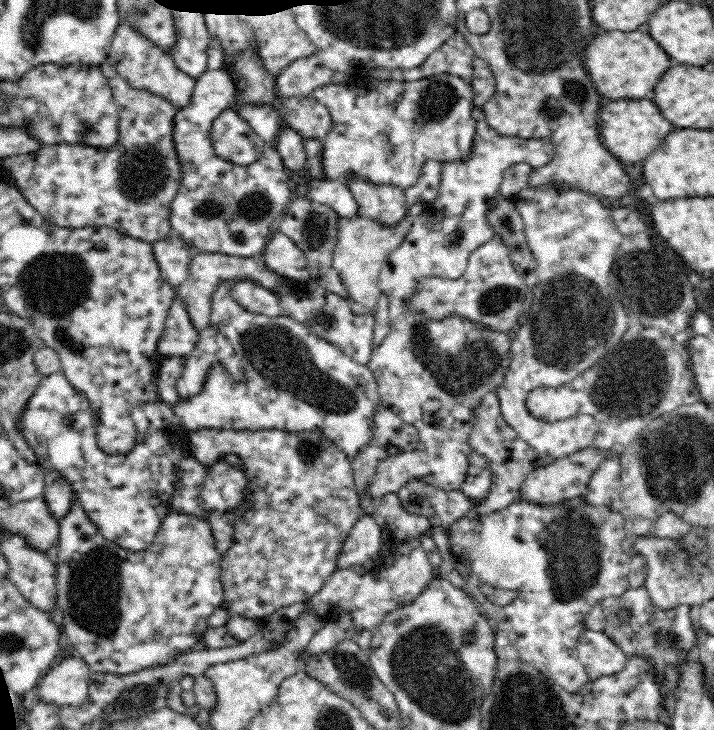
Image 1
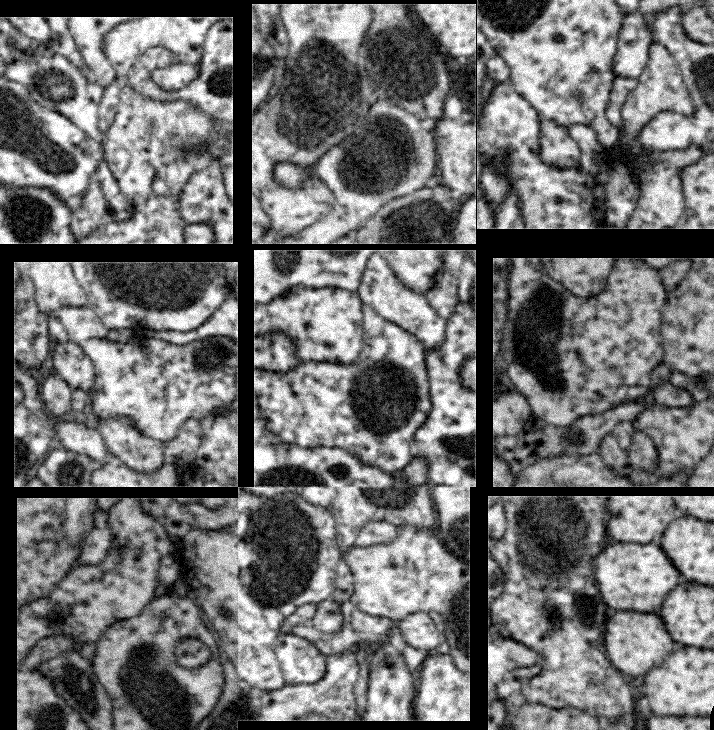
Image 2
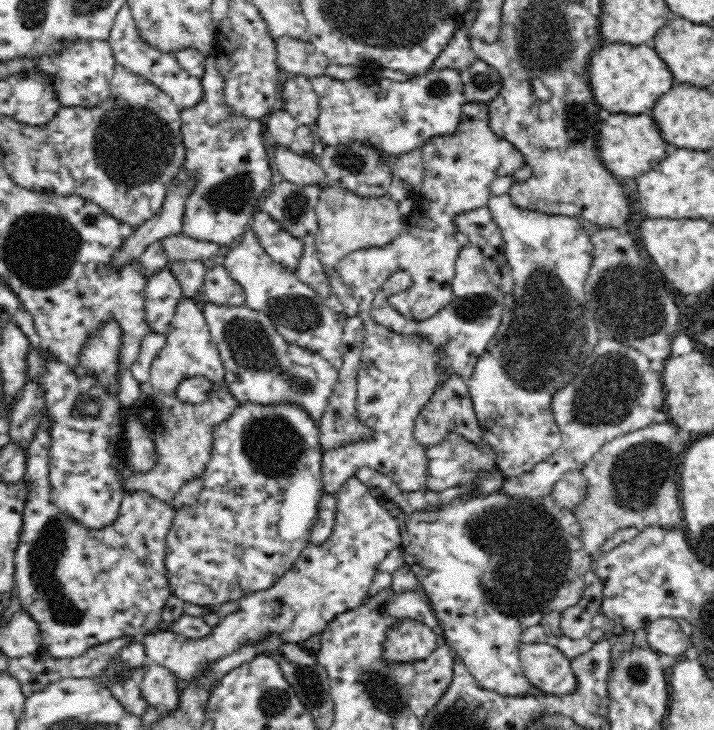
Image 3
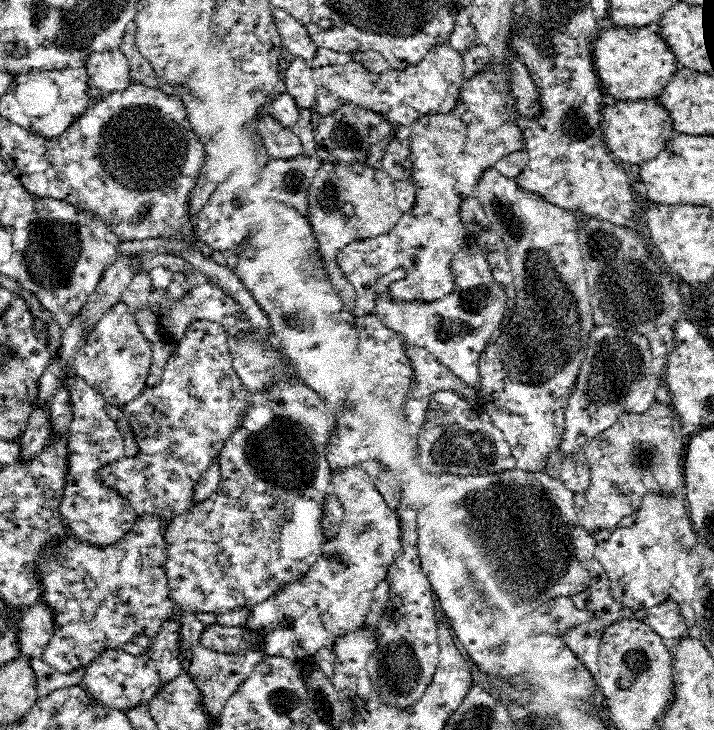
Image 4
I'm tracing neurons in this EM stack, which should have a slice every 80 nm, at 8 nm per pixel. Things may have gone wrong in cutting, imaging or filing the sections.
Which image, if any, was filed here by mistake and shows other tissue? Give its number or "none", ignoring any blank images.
none

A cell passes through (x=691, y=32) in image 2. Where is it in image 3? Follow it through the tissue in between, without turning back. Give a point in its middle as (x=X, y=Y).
(x=218, y=288)

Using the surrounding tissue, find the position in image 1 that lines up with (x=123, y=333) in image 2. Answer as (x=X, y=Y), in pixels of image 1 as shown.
(x=354, y=76)

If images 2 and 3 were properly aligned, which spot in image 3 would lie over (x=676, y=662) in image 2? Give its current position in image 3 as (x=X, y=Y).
(x=664, y=167)

